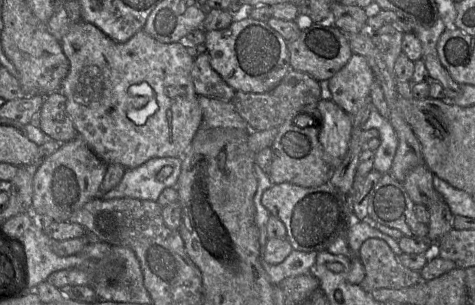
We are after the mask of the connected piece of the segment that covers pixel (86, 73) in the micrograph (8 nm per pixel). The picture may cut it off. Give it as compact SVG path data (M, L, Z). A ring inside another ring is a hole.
M82 20L70 27L61 39L61 45L70 62L69 73L60 87L60 92L67 100L67 113L78 136L102 161L107 165L118 163L126 169L132 169L152 158L183 158L197 131L203 126L203 112L192 80L195 58L188 54L185 42L162 43L140 30L127 42L119 43L95 25ZM144 84L154 90L159 108L140 126L134 124L127 113L131 109L141 109L149 102L149 97L143 94Z

